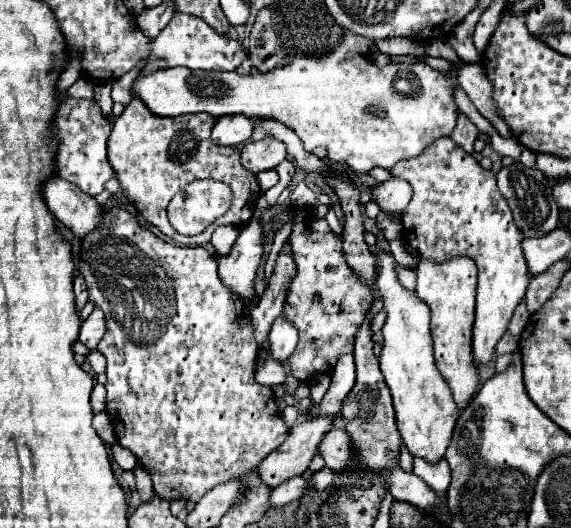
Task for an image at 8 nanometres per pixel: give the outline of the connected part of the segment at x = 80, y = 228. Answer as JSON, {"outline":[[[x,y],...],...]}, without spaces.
{"outline":[[[59,175],[49,177],[47,183],[41,185],[41,191],[49,211],[57,221],[69,227],[75,237],[83,237],[99,223],[99,213],[103,211],[99,203]]]}

